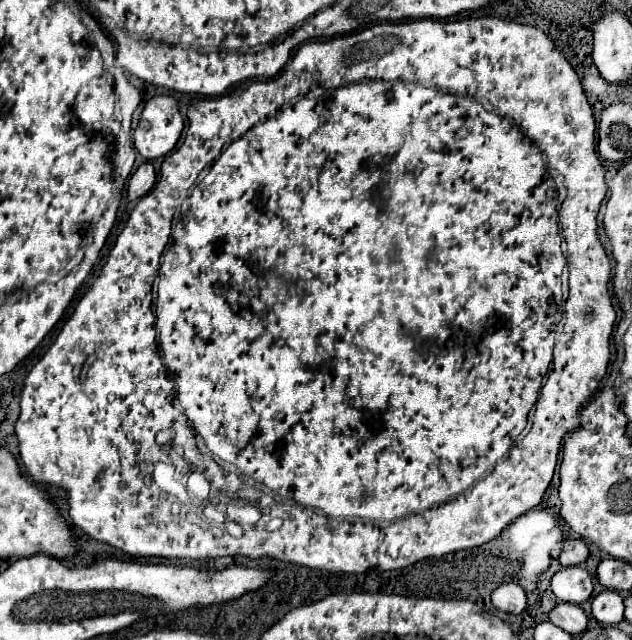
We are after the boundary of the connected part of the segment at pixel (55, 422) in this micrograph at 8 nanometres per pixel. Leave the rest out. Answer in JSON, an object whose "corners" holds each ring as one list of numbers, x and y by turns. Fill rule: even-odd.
{"corners":[[484,16,484,18,464,18,464,20,412,20,412,22,384,22,384,24,374,24,374,26,370,26,370,28,364,28,364,30,362,30,362,32,356,32,356,34,346,34,346,36,336,36,336,38,330,38,330,40,322,40,322,42,318,42,318,40,316,40,316,42,306,42,306,44,302,44,302,46,300,46,300,48,298,48,298,52,296,52,296,56,294,56,294,58,292,58,292,60,290,60,290,64,286,64,286,66,284,66,284,70,282,70,282,72,280,72,280,74,278,74,278,78,270,78,270,80,246,80,246,82,242,82,242,84,240,84,240,86,238,86,238,87,237,87,237,88,235,88,235,89,234,89,234,90,233,90,233,91,231,91,231,92,229,92,229,93,226,93,226,96,218,96,218,97,205,97,205,98,204,98,204,100,200,100,200,102,196,102,196,104,192,104,192,106,190,106,190,108,188,108,188,112,186,112,186,116,188,116,188,130,186,130,186,138,184,138,184,142,182,142,182,146,180,146,180,148,178,148,178,150,174,150,174,152,170,152,170,154,168,154,168,156,166,156,166,158,164,158,164,162,162,162,162,168,160,168,160,180,158,180,158,184,156,184,156,186,154,186,154,190,152,190,152,192,148,192,148,194,146,194,146,196,144,196,144,198,140,198,140,200,138,200,138,204,136,204,136,208,134,208,134,210,132,210,132,212,130,212,130,218,128,218,128,222,126,222,126,228,124,228,124,230,122,230,122,234,120,234,120,236,118,236,118,238,116,238,116,244,114,244,114,248,112,248,112,250,110,250,110,254,108,254,108,260,106,260,106,264,104,264,104,268,102,268,102,272,100,272,100,276,98,276,98,280,96,280,96,282,94,282,94,284,92,284,92,288,90,288,90,290,88,290,88,292,86,292,86,294,84,294,84,296,82,296,82,298,84,298,84,300,80,300,80,302,78,302,78,306,76,306,76,310,74,310,74,314,72,314,72,318,70,318,70,320,68,320,68,322,66,322,66,324,64,324,64,326,62,326,62,330,60,330,60,334,58,334,58,340,56,340,56,342,54,342,54,344,52,344,52,348,48,348,48,352,46,352,46,354,44,354,44,356,42,356,42,360,40,360,40,362,38,362,38,364,36,364,36,366,34,366,34,368,32,368,32,370,30,370,30,372,28,372,28,376,26,376,26,380,24,380,24,388,22,388,22,402,20,402,20,408,22,408,22,412,20,412,20,418,18,418,18,422,16,422,16,436,18,436,18,448,20,448,20,458,22,458,22,462,24,462,24,466,26,466,26,470,28,470,28,474,30,474,30,476,32,476,32,478,34,478,34,482,40,482,40,484,56,484,56,486,60,486,60,488,64,488,64,490,66,490,66,494,68,494,68,504,70,504,70,518,72,518,72,520,74,520,74,524,76,524,76,526,80,526,80,528,82,528,82,530,84,530,84,532,86,532,86,534,90,534,90,536,92,536,92,538,96,538,96,540,100,540,100,542,106,542,106,544,112,544,112,546,116,546,116,548,120,548,120,550,124,550,124,552,128,552,128,554,132,554,132,556,164,556,164,558,190,558,190,560,198,560,198,558,220,558,220,556,244,556,244,558,252,558,252,560,260,560,260,558,272,558,272,560,284,560,284,562,290,562,290,564,296,564,296,566,306,566,306,568,312,568,312,570,326,570,326,572,348,572,348,574,360,574,360,572,366,572,366,570,370,570,370,568,378,568,378,570,400,570,400,568,406,568,406,566,410,566,410,564,414,564,414,562,418,562,418,560,424,560,424,558,440,558,440,556,444,556,444,554,448,554,448,552,458,552,458,550,468,550,468,548,476,548,476,546,480,546,480,544,484,544,484,542,490,542,490,540,494,540,494,538,496,538,496,536,500,536,500,532,502,532,502,530,504,530,504,528,506,528,506,526,508,526,508,524,510,524,510,522,512,522,512,520,516,520,516,518,518,518,518,516,522,516,522,514,524,514,524,512,528,512,528,510,532,510,532,508,534,508,534,506,538,506,538,504,540,504,540,500,542,500,542,496,544,496,544,492,546,492,546,488,548,488,548,484,550,484,550,480,552,480,552,474,554,474,554,468,556,468,556,460,558,460,558,452,560,452,560,444,562,444,562,440,564,440,564,436,566,436,566,434,570,434,570,432,572,432,572,430,576,430,576,428,578,428,578,426,580,426,580,420,578,420,578,416,580,416,580,410,582,410,582,406,586,406,586,402,588,402,588,400,590,400,590,398,592,398,592,396,594,396,594,394,596,394,596,390,598,390,598,386,600,386,600,380,602,380,602,378,604,378,604,374,606,374,606,366,608,366,608,360,610,360,610,334,612,334,612,326,614,326,614,320,616,320,616,312,614,312,614,308,612,308,612,298,610,298,610,292,608,292,608,280,610,280,610,274,612,274,612,264,610,264,610,260,608,260,608,256,606,256,606,252,604,252,604,248,602,248,602,244,600,244,600,238,598,238,598,232,596,232,596,216,598,216,598,208,600,208,600,202,602,202,602,200,604,200,604,196,606,196,606,184,604,184,604,168,602,168,602,164,600,164,600,160,598,160,598,156,596,156,596,144,594,144,594,142,596,142,596,138,594,138,594,132,596,132,596,124,594,124,594,116,592,116,592,106,590,106,590,104,588,104,588,100,586,100,586,96,584,96,584,90,582,90,582,84,580,84,580,78,578,78,578,74,576,74,576,72,574,72,574,70,572,70,572,66,570,66,570,62,568,62,568,60,566,60,566,58,564,58,564,54,562,54,562,52,558,52,558,50,556,50,556,48,554,48,554,44,552,44,552,40,550,40,550,38,548,38,548,36,546,36,546,34,544,34,544,32,540,32,540,30,536,30,536,28,532,28,532,26,526,26,526,24,516,24,516,22,508,22,508,20,500,20,500,18,488,18,488,16],[209,166,210,166,210,170,208,170,208,174,206,174,206,176,204,176,204,178,202,178,202,180,200,180,200,182,198,182,198,184,196,184,196,186,194,186,194,188,192,188,192,185,193,185,193,184,194,184,194,183,195,183,195,182,196,182,196,178,197,178,197,177,198,177,198,175,199,175,199,174,200,174,200,173,201,173,201,172,202,172,202,171,203,171,203,170,204,170,204,169,205,169,205,168,207,168,207,167,209,167],[180,202,182,202,182,218,180,218,180,219,179,219,179,220,176,220,176,219,174,219,174,217,173,217,173,223,172,223,172,214,174,214,174,216,175,216,175,213,174,213,174,212,176,212,176,210,178,210,178,209,179,209,179,208,180,208,180,207,178,207,178,208,177,208,177,209,176,209,176,206,180,206],[560,235,561,235,561,237,562,237,562,236,564,236,564,240,566,240,566,244,568,244,568,256,566,256,566,258,568,258,568,268,567,268,567,260,566,260,566,258,564,258,564,256,562,256,562,250,560,250,560,242,562,242,562,238,560,238],[157,277,159,277,159,284,158,284,158,302,157,302,157,298,156,298,156,300,153,300,153,296,152,296,152,282,154,282,154,281,155,281,155,279,156,279,156,278,157,278],[90,354,96,354,96,358,94,358,94,362,92,362,92,366,90,366,90,368,88,368,88,372,86,372,86,380,84,380,84,382,82,382,82,376,80,376,80,374,82,374,82,368,84,368,84,362,85,362,85,361,86,361,86,359,87,359,87,358,88,358,88,357,89,357,89,355,90,355],[551,362,552,362,552,368,550,368,550,374,548,374,548,378,546,378,546,382,544,382,544,386,542,386,542,378,544,378,544,374,546,374,546,372,548,372,548,366,550,366,550,363,551,363],[166,428,167,428,167,429,168,429,168,428,172,428,172,429,173,429,173,430,174,430,174,431,175,431,175,433,176,433,176,434,175,434,175,436,174,436,174,438,172,438,172,441,171,441,171,446,172,446,172,449,173,449,173,450,176,450,176,449,177,449,177,450,178,450,178,451,179,451,179,449,180,449,180,451,181,451,181,452,182,452,182,455,183,455,183,457,184,457,184,458,185,458,185,460,186,460,186,461,187,461,187,462,188,462,188,463,189,463,189,464,190,464,190,465,191,465,191,466,193,466,193,467,194,467,194,468,190,468,190,469,189,469,189,470,185,470,185,469,183,469,183,470,181,470,181,471,179,471,179,472,178,472,178,470,177,470,177,471,176,471,176,472,175,472,175,467,174,467,174,476,176,476,176,478,177,478,177,479,178,479,178,480,179,480,179,482,180,482,180,483,181,483,181,484,182,484,182,485,183,485,183,486,184,486,184,488,186,488,186,494,188,494,188,496,186,496,186,498,180,498,180,496,174,496,174,494,164,494,164,492,162,492,162,490,160,490,160,488,158,488,158,486,156,486,156,482,154,482,154,462,170,462,170,458,168,458,168,456,166,456,166,452,164,452,164,450,162,450,162,446,158,446,158,444,156,444,156,434,158,434,158,432,160,432,160,430,166,430],[278,504,284,504,284,506,286,506,286,504,288,504,288,506,290,506,290,508,292,508,292,506,296,506,296,512,294,512,294,514,296,514,296,518,294,518,294,520,292,520,292,518,288,518,288,510,286,510,286,512,282,512,282,518,278,518,278,516,280,516,280,512,278,512],[340,518,348,518,348,520,364,520,364,522,340,522]]}

